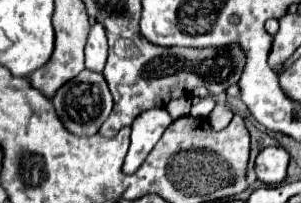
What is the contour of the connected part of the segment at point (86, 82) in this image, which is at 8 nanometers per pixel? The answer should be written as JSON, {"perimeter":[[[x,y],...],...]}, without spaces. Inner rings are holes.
{"perimeter":[[[81,71],[75,79],[67,81],[65,85],[61,85],[61,89],[57,89],[57,93],[51,99],[57,117],[61,119],[61,123],[65,125],[65,129],[77,137],[91,137],[99,131],[101,123],[107,119],[107,115],[113,109],[113,97],[109,93],[107,81],[101,73],[97,71]]]}

